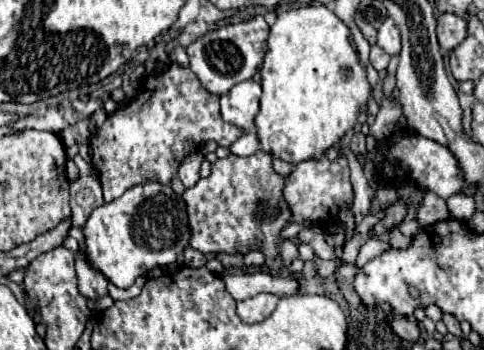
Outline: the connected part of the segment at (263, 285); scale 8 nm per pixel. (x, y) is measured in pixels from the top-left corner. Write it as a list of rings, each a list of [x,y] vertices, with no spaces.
[[[235,273],[223,275],[227,293],[235,301],[243,301],[255,297],[259,293],[275,293],[275,295],[293,295],[297,289],[295,277],[281,277],[271,273]]]

